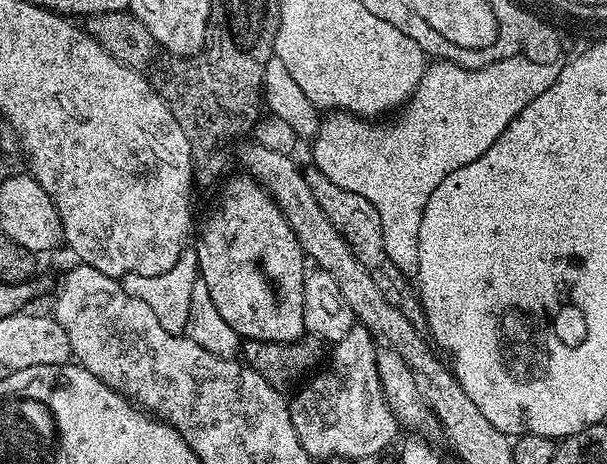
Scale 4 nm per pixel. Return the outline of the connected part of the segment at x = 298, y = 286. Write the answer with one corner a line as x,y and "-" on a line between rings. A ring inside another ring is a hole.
241,176
221,186
218,206
211,211
196,242
200,280
208,287
212,303
216,303
216,311
220,311
224,323
235,329
239,337
251,341
294,341
306,333
304,279
308,258
302,252
288,219
274,201
273,194
257,178

